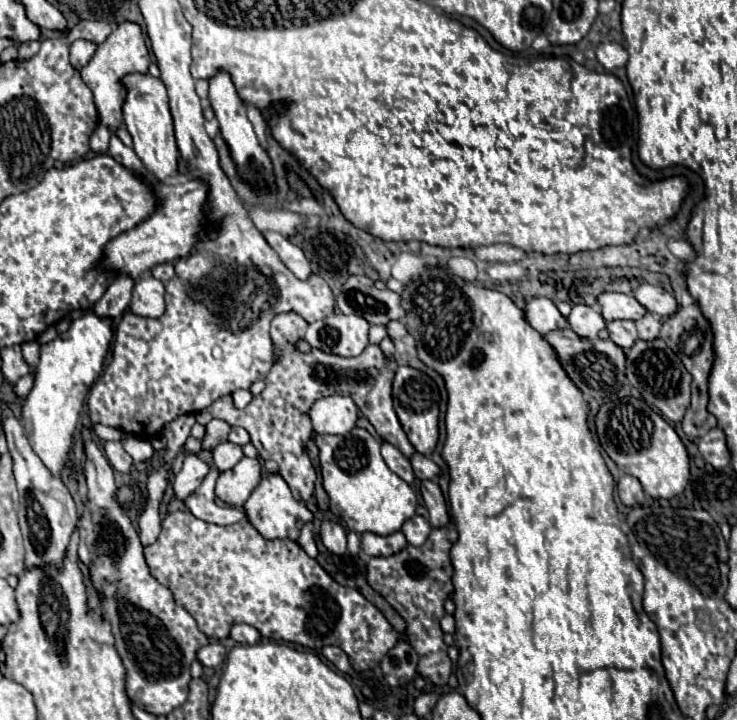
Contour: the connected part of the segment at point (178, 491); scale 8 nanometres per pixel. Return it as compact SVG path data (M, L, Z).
M187 453L183 461L183 469L175 475L175 481L173 481L175 497L179 501L185 501L201 485L207 471L209 471L209 465L199 455Z

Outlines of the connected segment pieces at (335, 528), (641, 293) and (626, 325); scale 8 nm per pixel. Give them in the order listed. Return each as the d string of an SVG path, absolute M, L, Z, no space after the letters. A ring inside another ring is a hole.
M323 521L323 525L321 525L321 541L335 555L343 555L347 551L347 533L335 521Z
M643 283L643 285L639 285L639 289L635 289L633 295L653 315L669 317L669 315L673 315L677 311L677 301L675 301L673 293L665 291L663 287Z
M611 321L607 323L607 331L611 335L611 341L623 349L629 349L639 339L633 321Z

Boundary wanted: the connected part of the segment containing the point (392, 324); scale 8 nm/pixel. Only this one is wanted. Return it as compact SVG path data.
M389 321L385 327L387 327L387 335L393 341L397 341L397 339L401 339L401 337L407 335L407 329L405 329L405 325L401 321Z

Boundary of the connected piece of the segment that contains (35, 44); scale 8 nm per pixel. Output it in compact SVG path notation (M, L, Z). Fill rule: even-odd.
M30 41L22 44L18 47L18 59L29 59L29 57L33 57L35 53L38 53L40 49L39 41Z

